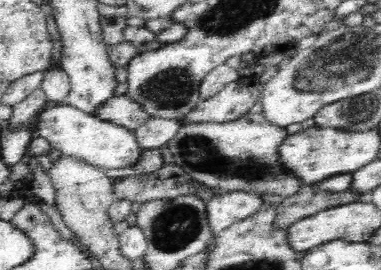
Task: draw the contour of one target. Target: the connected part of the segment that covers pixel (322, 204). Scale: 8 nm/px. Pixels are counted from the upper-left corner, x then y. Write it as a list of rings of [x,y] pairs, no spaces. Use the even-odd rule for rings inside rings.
[[[305,184],[295,195],[276,205],[277,224],[278,227],[290,227],[297,221],[315,215],[319,211],[340,207],[341,204],[360,202],[365,199],[365,195],[363,197],[355,196],[349,190],[331,193],[315,190],[311,185]]]

